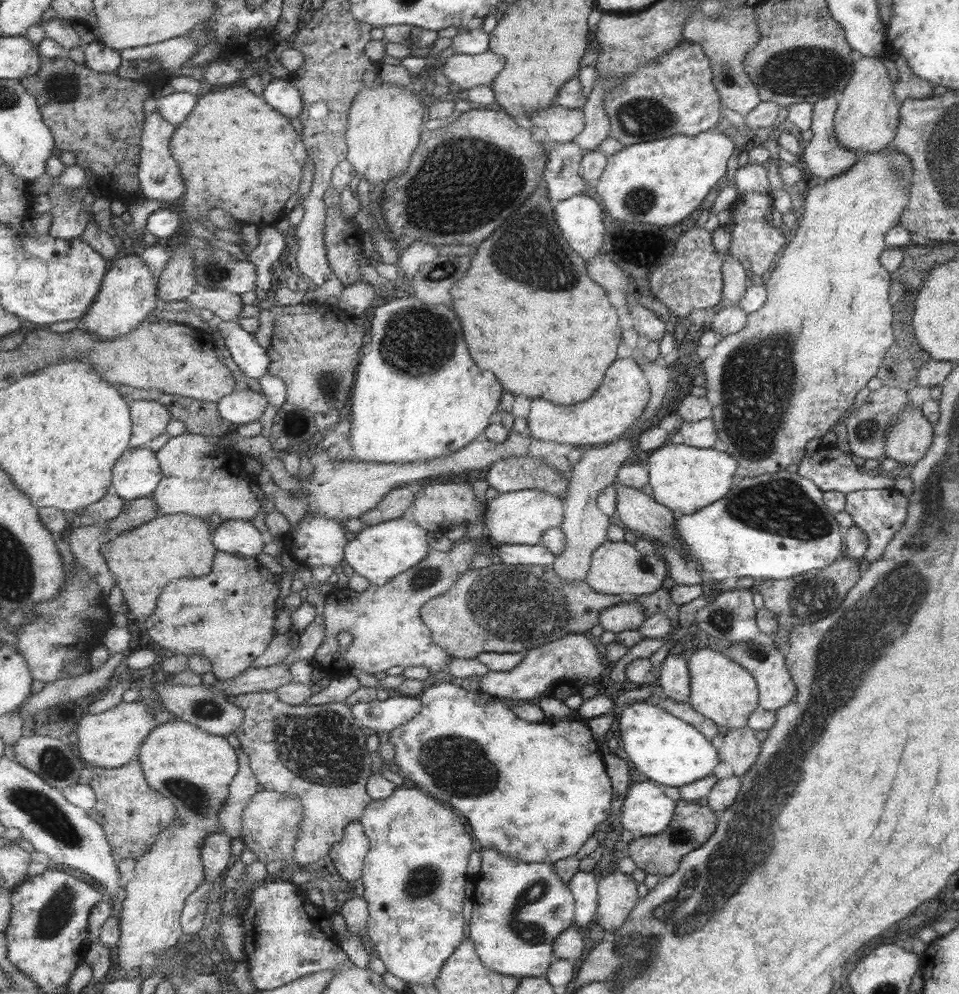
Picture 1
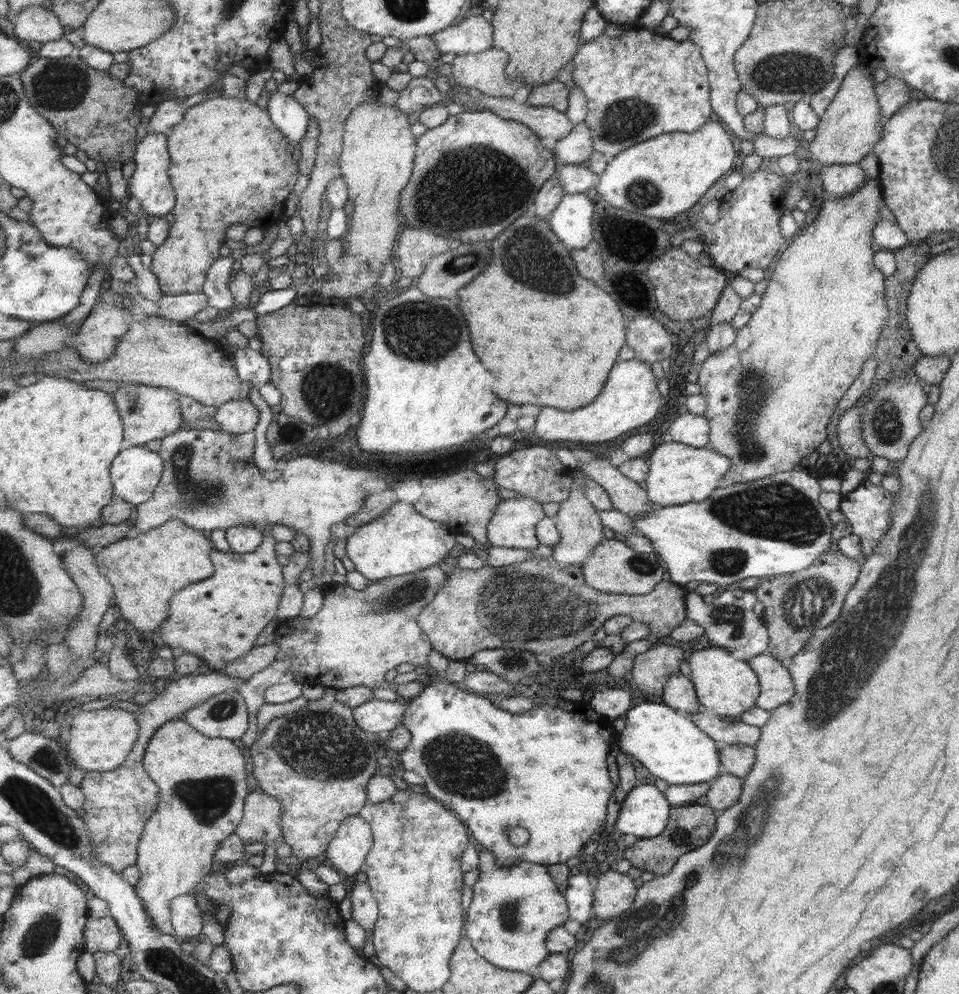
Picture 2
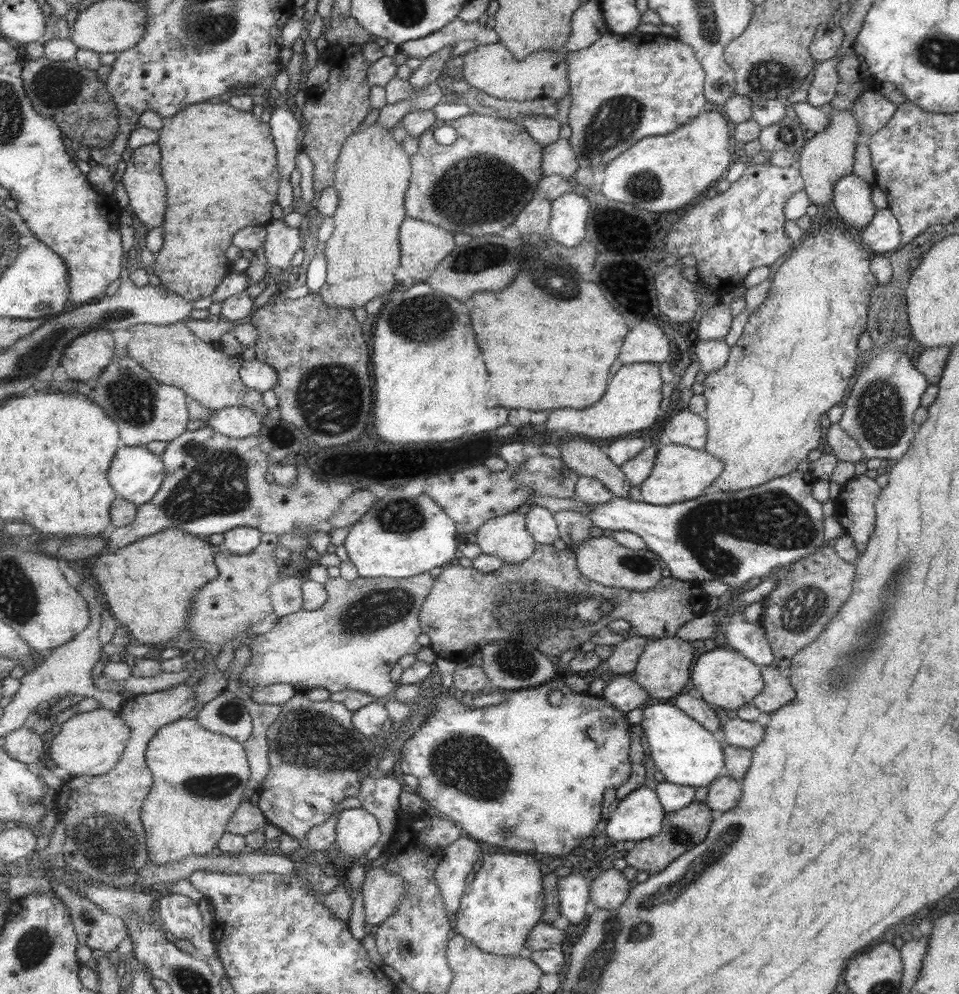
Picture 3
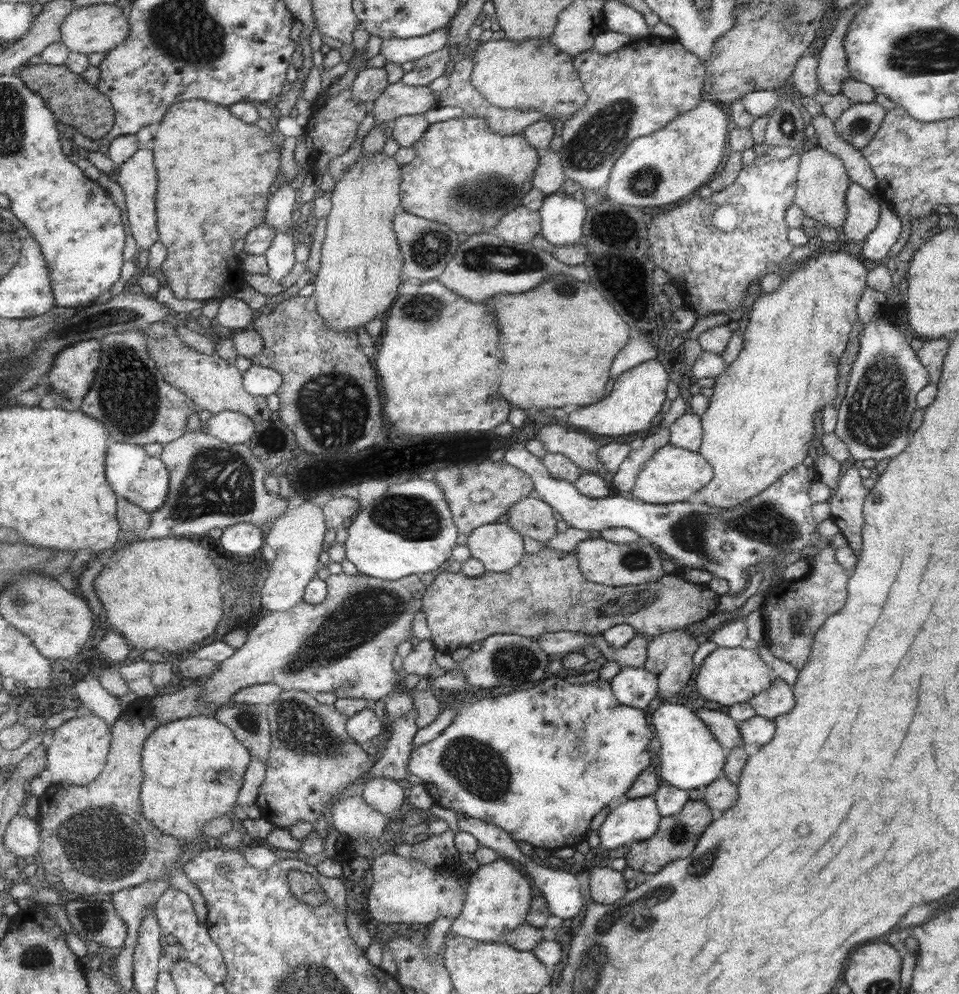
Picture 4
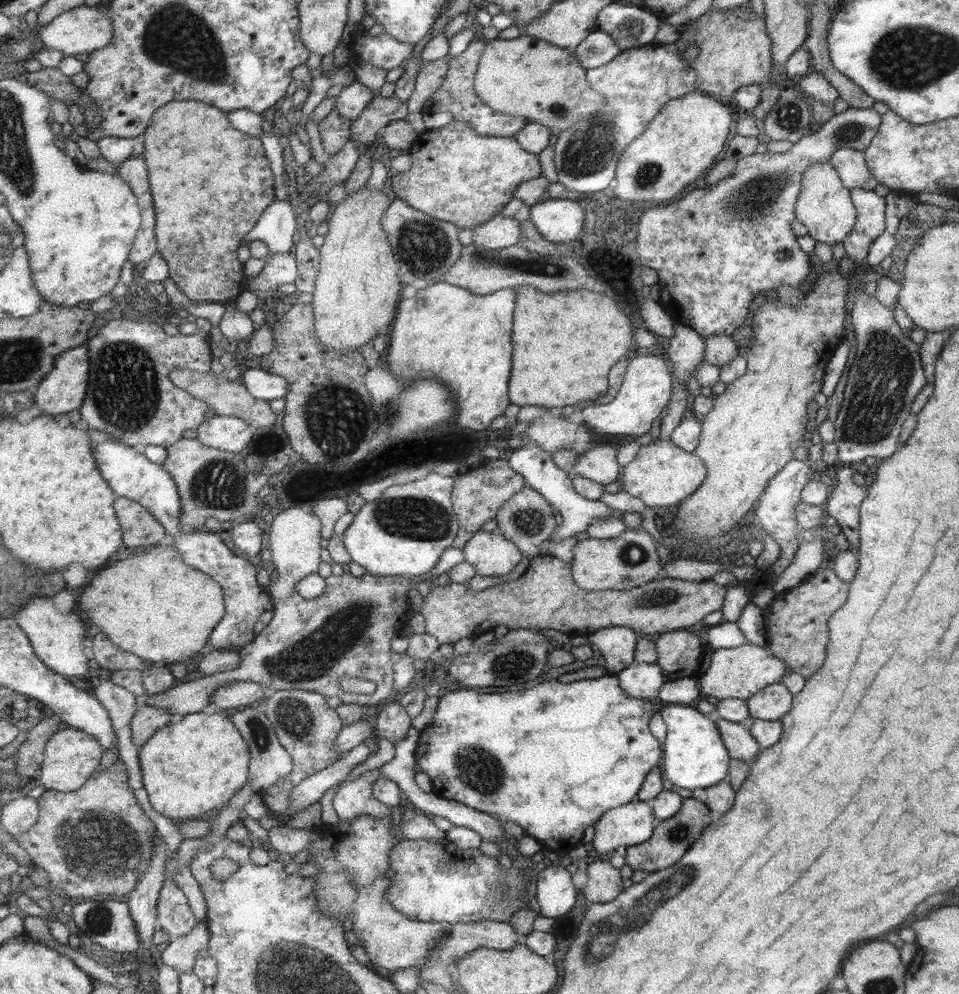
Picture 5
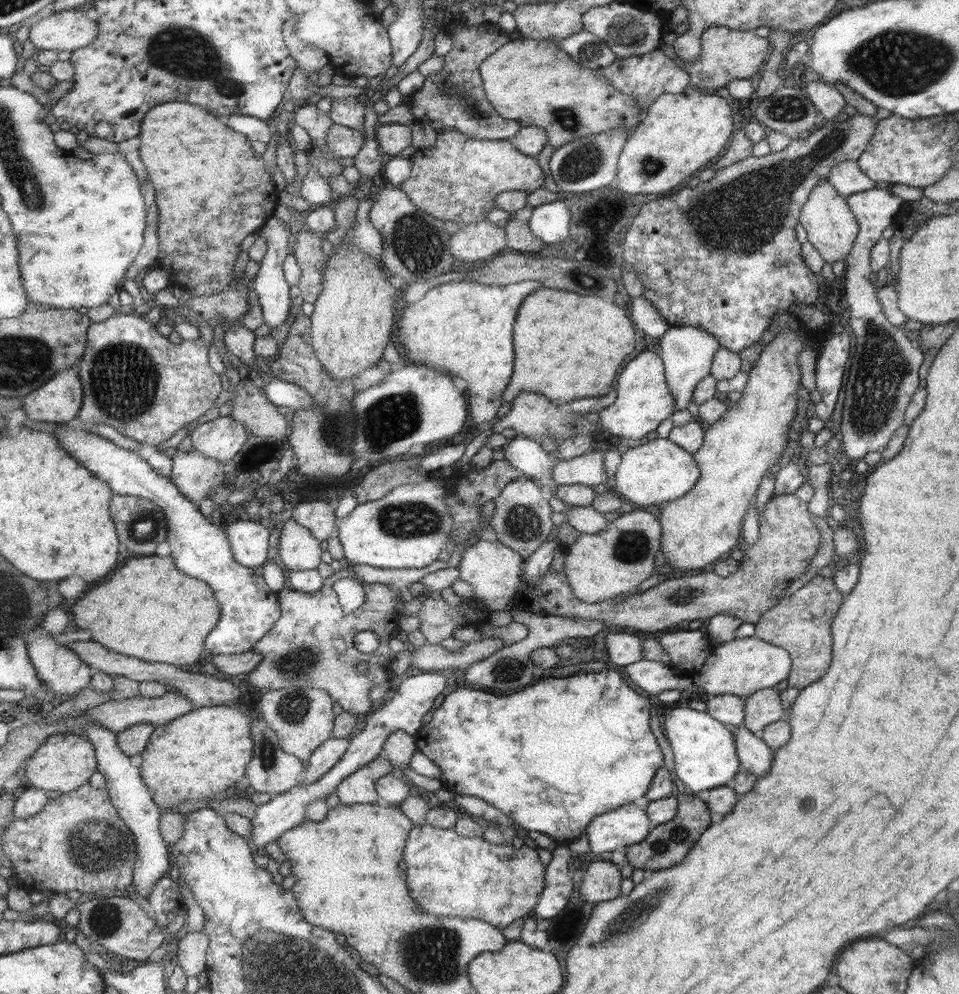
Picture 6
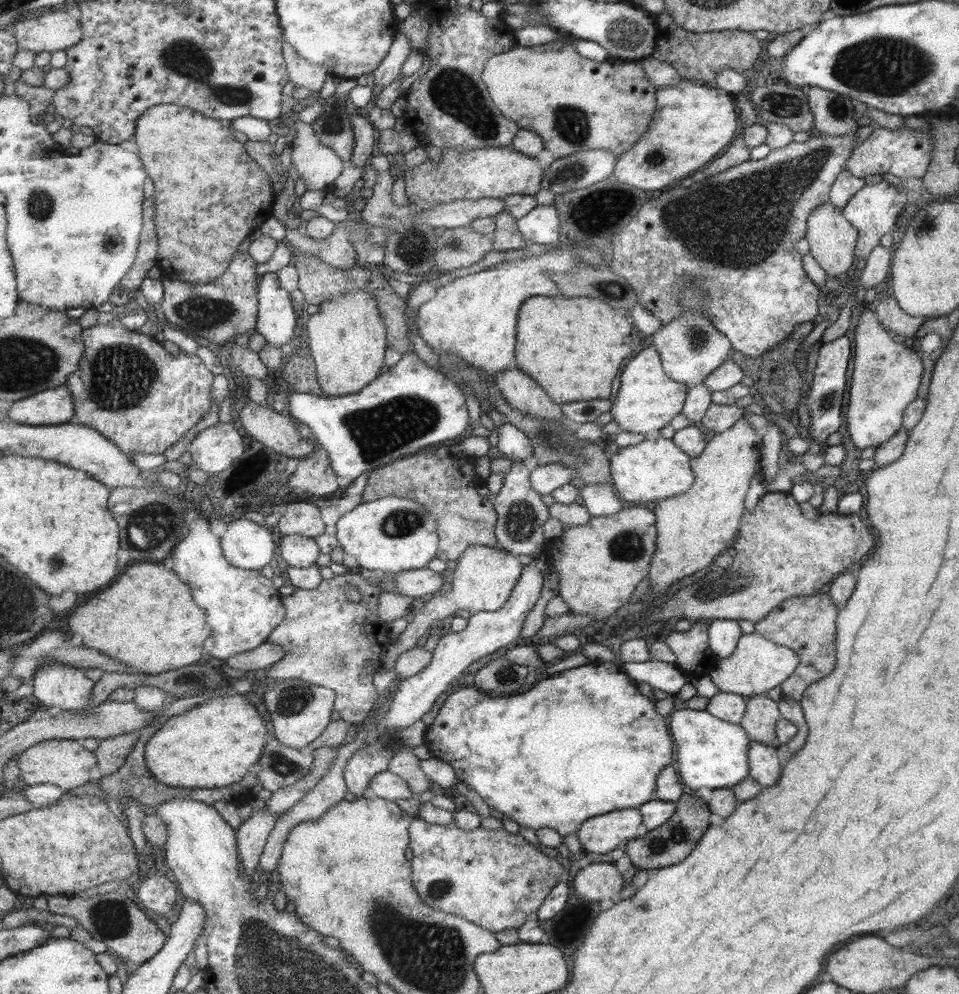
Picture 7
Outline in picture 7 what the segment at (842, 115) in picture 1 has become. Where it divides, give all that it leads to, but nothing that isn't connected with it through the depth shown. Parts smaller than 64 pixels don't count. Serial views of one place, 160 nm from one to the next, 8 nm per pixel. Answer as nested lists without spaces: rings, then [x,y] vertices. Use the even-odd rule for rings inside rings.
[[[828,200],[819,205],[809,217],[806,218],[805,239],[809,245],[809,254],[824,270],[825,274],[836,277],[843,274],[853,264],[853,248],[857,248],[858,231],[844,217],[844,214],[835,208]]]

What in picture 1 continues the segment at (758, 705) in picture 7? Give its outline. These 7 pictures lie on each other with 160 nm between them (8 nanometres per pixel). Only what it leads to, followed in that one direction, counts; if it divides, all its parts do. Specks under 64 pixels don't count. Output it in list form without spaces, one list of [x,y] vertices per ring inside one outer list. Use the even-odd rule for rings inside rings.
[[[754,639],[731,643],[726,650],[726,656],[733,659],[754,677],[759,687],[759,706],[763,710],[775,712],[782,706],[790,704],[797,693],[797,687],[790,677],[784,655],[784,650],[777,648],[773,643],[761,646]]]

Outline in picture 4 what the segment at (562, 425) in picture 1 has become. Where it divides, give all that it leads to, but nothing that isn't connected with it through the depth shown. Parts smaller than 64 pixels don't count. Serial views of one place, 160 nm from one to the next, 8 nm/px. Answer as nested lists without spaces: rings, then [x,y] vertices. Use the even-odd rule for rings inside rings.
[[[657,359],[646,360],[637,366],[622,372],[617,376],[609,396],[599,402],[585,407],[578,407],[565,416],[563,422],[576,430],[582,430],[592,436],[623,436],[631,432],[645,431],[649,428],[653,416],[661,408],[665,400],[665,386],[667,386],[667,372]]]

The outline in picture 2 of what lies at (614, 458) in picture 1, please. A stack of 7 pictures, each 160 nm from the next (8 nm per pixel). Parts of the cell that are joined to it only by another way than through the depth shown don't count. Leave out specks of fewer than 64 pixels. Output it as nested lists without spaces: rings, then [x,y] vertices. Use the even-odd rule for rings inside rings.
[[[574,480],[573,490],[568,501],[559,504],[559,511],[555,514],[555,521],[561,533],[561,542],[554,549],[554,560],[563,567],[581,567],[587,564],[595,548],[604,541],[602,516],[596,506],[587,498],[583,490],[585,482]]]

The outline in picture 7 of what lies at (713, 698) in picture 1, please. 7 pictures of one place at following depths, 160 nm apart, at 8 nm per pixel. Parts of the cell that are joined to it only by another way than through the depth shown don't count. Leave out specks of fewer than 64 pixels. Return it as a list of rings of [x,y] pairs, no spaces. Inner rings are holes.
[[[753,632],[742,634],[733,652],[725,658],[714,659],[707,671],[718,692],[750,698],[766,694],[775,686],[780,686],[794,672],[797,665],[798,655],[790,647],[779,646],[770,639]]]

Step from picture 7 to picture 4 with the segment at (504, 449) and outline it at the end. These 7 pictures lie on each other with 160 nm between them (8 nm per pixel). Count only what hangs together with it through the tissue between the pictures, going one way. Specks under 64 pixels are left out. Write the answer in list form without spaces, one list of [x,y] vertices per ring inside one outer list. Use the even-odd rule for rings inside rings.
[[[515,446],[507,450],[505,460],[532,477],[535,484],[535,496],[547,501],[557,512],[560,512],[565,517],[568,528],[575,527],[579,530],[590,530],[593,533],[595,530],[601,531],[609,528],[632,530],[641,540],[647,540],[659,548],[660,553],[667,559],[677,562],[679,569],[704,570],[715,578],[726,580],[728,584],[726,593],[733,597],[739,595],[748,586],[750,576],[746,571],[747,566],[761,563],[763,558],[771,558],[775,554],[787,555],[801,550],[810,553],[807,547],[815,532],[815,518],[812,515],[813,504],[811,504],[809,490],[818,480],[813,466],[798,464],[783,474],[774,485],[767,487],[754,497],[740,502],[737,506],[719,508],[707,503],[693,504],[687,501],[654,505],[634,498],[626,500],[614,493],[606,498],[588,498],[573,483],[554,478],[549,469],[543,465],[543,460],[533,455],[529,449],[518,449]]]

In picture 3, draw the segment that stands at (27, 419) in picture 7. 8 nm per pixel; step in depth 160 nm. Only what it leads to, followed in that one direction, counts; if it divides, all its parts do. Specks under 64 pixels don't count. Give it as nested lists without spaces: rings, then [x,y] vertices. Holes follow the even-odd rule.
[[[93,329],[76,338],[64,352],[61,365],[73,381],[87,382],[112,364],[115,338],[107,329]]]

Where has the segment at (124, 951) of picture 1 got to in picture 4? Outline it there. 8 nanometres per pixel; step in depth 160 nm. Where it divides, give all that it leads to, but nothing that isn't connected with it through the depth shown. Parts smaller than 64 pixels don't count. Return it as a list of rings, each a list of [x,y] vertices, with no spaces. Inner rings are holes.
[[[193,716],[167,722],[155,729],[145,741],[143,766],[146,772],[142,786],[143,814],[163,833],[182,841],[182,844],[205,840],[207,823],[224,814],[231,815],[244,787],[244,778],[253,755],[236,734],[217,719]]]

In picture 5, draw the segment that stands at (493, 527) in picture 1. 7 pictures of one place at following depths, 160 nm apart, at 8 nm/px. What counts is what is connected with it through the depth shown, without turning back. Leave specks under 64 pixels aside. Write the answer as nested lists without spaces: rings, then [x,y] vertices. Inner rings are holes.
[[[498,529],[479,531],[464,548],[465,561],[483,576],[505,576],[524,560],[519,545]]]

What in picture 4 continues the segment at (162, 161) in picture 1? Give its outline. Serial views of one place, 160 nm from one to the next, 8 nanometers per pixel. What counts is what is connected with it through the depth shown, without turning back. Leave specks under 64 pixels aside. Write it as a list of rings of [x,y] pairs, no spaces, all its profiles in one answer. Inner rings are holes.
[[[150,145],[139,149],[125,164],[120,165],[117,183],[122,187],[128,209],[128,221],[131,220],[133,236],[137,238],[140,248],[148,249],[159,241],[159,224],[157,224],[157,188],[159,176],[155,168],[155,156]]]

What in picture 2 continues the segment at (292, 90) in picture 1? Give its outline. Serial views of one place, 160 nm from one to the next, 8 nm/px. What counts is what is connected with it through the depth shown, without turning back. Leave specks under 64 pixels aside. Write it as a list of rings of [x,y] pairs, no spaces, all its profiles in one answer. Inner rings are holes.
[[[275,90],[270,95],[267,109],[277,126],[290,138],[292,145],[299,144],[309,126],[309,114],[305,105],[293,95]]]

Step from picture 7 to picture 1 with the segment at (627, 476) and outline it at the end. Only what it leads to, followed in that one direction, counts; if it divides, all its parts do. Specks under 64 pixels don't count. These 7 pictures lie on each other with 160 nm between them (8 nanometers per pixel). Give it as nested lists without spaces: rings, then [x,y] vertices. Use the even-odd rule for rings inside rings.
[[[666,445],[651,452],[646,460],[648,484],[653,490],[652,499],[662,503],[676,514],[693,514],[712,502],[723,499],[731,486],[735,484],[735,470],[737,463],[726,453],[715,449],[673,445]]]

